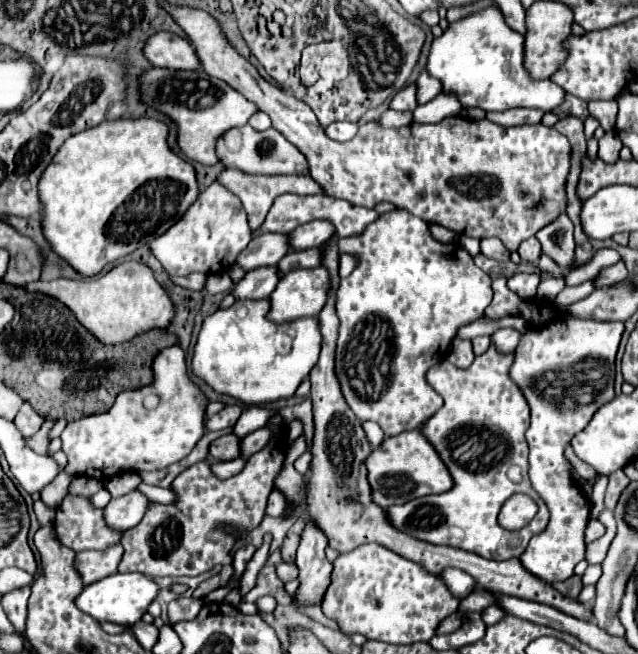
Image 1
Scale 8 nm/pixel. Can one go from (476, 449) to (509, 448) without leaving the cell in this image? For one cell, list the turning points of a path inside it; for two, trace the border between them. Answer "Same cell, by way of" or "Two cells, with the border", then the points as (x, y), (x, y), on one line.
Same cell, by way of (492, 441)

